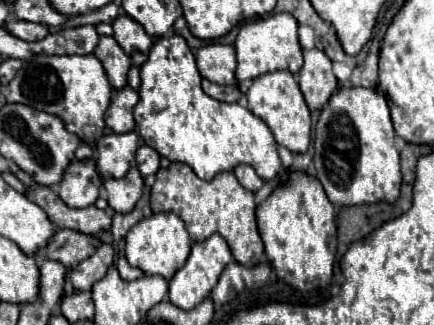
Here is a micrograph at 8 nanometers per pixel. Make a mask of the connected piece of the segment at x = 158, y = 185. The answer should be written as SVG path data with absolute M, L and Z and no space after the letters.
M172 162L168 168L156 172L156 182L150 192L150 208L154 214L172 212L180 216L192 242L206 240L212 234L220 234L232 250L238 264L252 268L264 260L264 244L256 226L256 202L254 194L242 188L232 172L222 172L214 180L200 180L188 164Z

